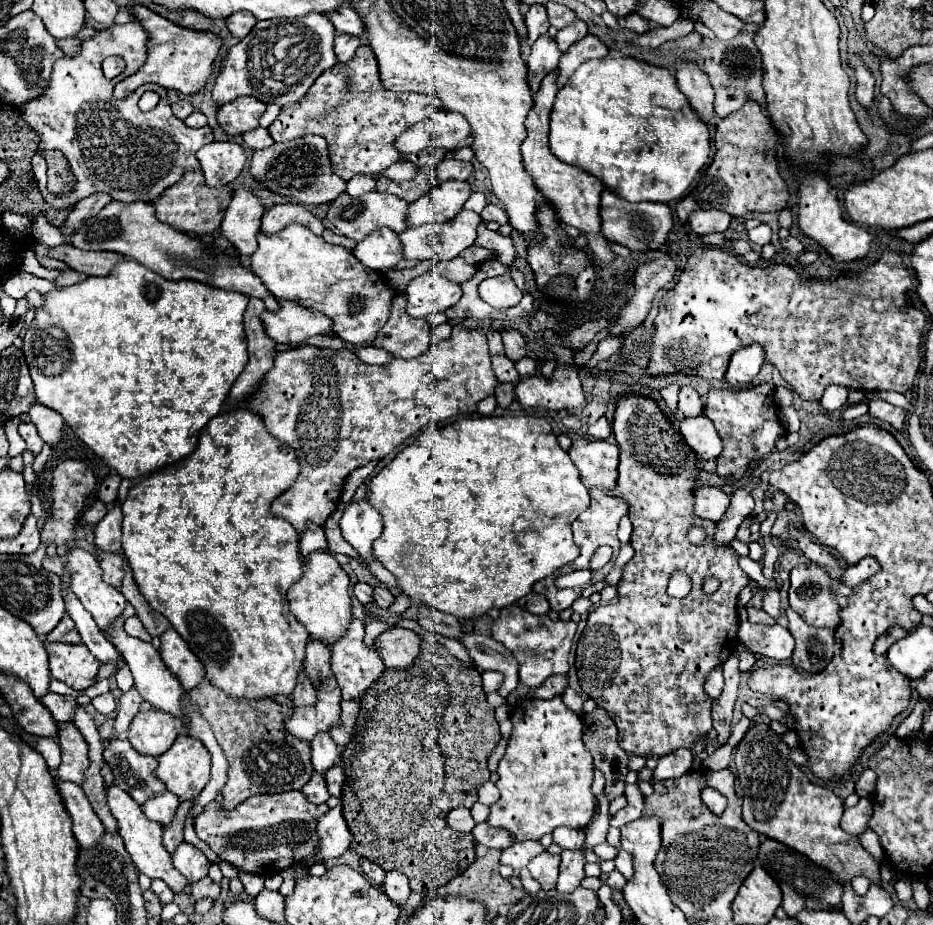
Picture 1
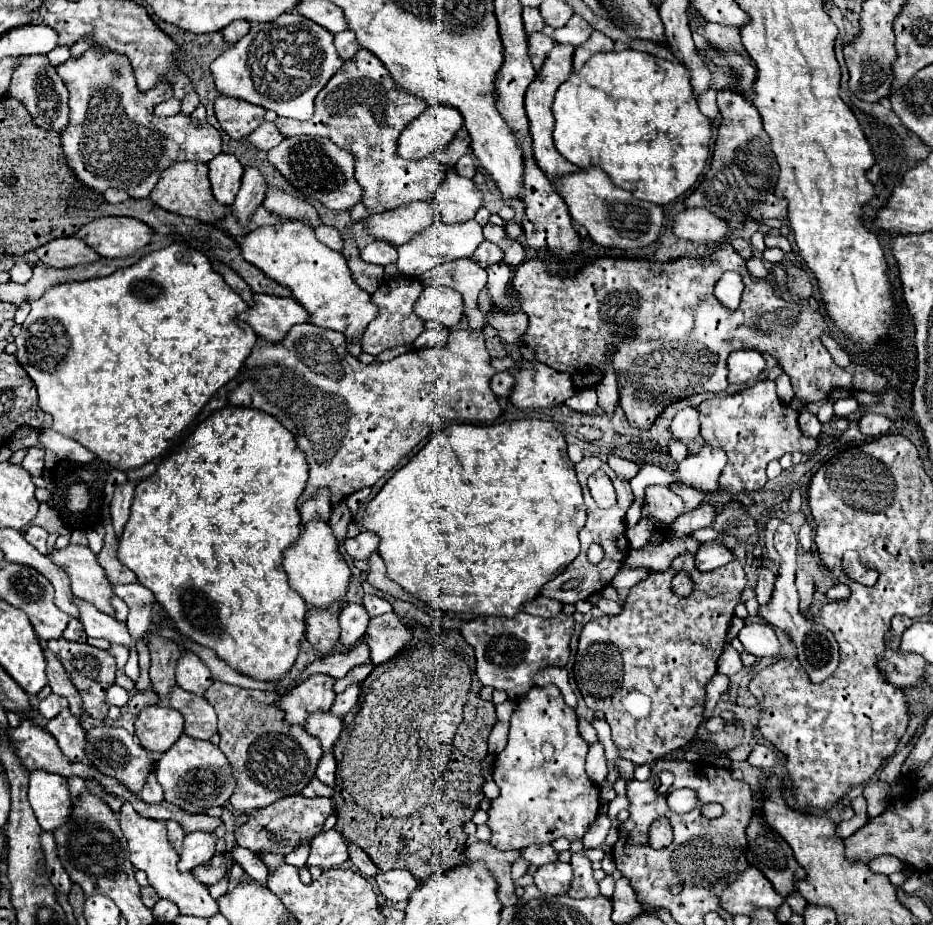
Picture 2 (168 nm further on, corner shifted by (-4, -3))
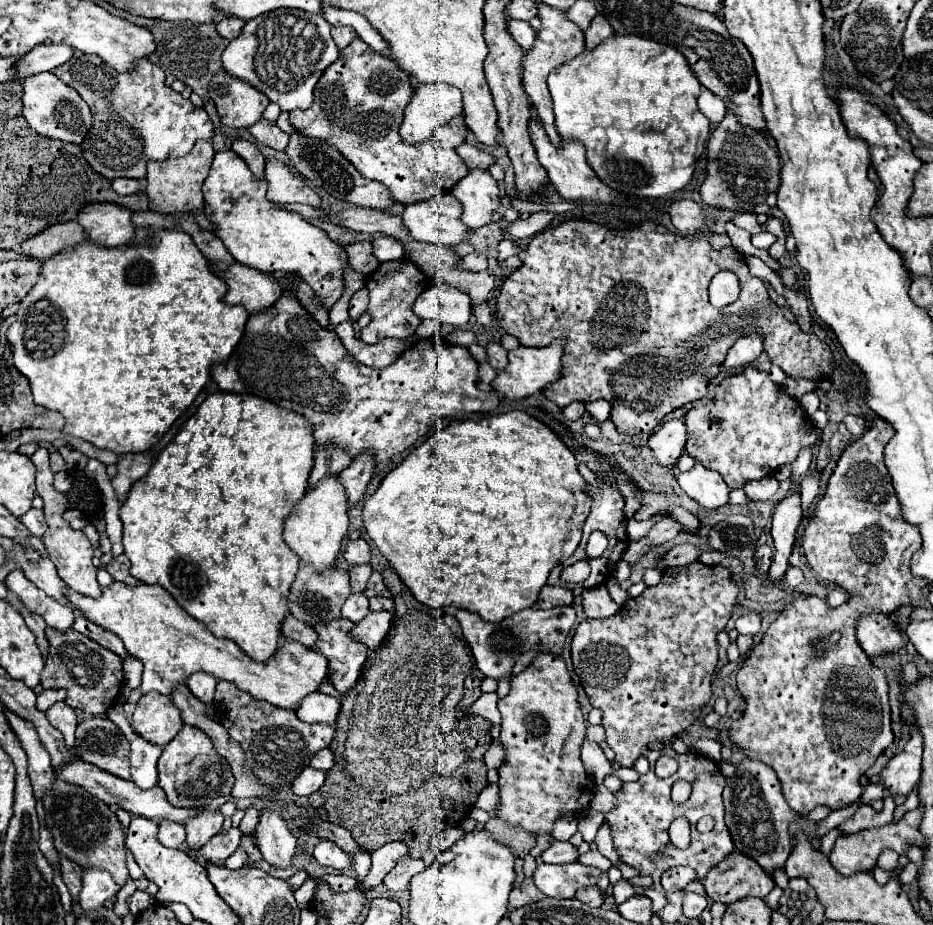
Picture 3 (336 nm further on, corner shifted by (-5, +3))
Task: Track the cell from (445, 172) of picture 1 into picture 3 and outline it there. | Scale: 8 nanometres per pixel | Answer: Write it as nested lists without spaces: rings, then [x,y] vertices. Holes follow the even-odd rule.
[[[463,143],[457,149],[457,153],[459,153],[459,157],[465,161],[465,165],[469,169],[487,169],[489,165],[495,163],[495,159],[489,153],[485,153],[483,149],[479,149],[479,147],[471,145],[471,143]]]

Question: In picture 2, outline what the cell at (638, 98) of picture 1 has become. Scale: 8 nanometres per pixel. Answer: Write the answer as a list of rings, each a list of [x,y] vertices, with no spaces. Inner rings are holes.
[[[610,51],[590,57],[590,61],[564,81],[552,105],[556,119],[554,145],[558,153],[580,169],[600,167],[616,187],[624,187],[636,199],[666,205],[690,190],[710,155],[712,121],[700,113],[692,95],[690,73],[680,63],[670,63],[642,51]]]

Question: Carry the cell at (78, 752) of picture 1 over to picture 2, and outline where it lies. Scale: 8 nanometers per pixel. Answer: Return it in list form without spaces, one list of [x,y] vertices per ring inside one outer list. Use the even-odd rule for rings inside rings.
[[[62,711],[62,715],[50,719],[46,723],[46,731],[56,737],[58,747],[68,757],[68,761],[78,763],[80,759],[84,759],[86,733],[70,711]]]

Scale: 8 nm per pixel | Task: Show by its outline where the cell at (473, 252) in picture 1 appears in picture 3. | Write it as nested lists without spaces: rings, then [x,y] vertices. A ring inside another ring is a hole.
[[[503,239],[501,243],[499,243],[499,247],[497,247],[497,259],[499,261],[503,261],[503,259],[507,259],[507,257],[511,257],[511,255],[517,255],[519,253],[519,241],[511,241],[511,239]]]

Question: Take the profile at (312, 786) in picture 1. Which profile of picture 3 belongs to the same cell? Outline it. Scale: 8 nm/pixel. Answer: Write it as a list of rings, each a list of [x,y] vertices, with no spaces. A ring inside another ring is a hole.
[[[307,767],[307,769],[303,769],[303,773],[299,773],[299,777],[293,779],[291,789],[295,795],[307,797],[307,795],[315,793],[323,783],[325,783],[325,773],[317,771],[313,767]]]

